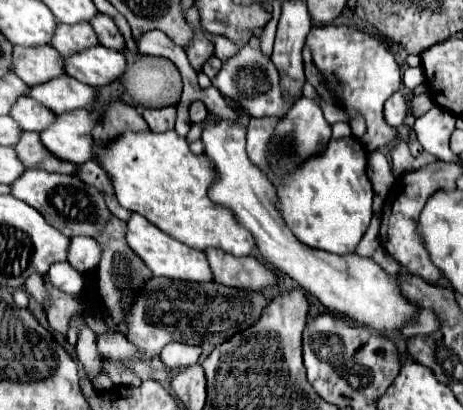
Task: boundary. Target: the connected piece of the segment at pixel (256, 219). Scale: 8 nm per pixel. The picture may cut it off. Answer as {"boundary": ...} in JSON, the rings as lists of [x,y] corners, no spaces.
{"boundary":[[[218,116],[218,122],[206,120],[202,130],[204,154],[212,168],[216,170],[216,180],[210,186],[210,200],[228,208],[236,222],[242,224],[256,240],[264,262],[276,266],[282,274],[288,274],[314,298],[318,298],[326,308],[346,314],[362,324],[376,330],[400,330],[414,314],[416,306],[408,304],[400,294],[392,276],[388,276],[376,262],[358,254],[332,254],[326,250],[314,250],[304,246],[290,234],[280,212],[276,210],[276,190],[272,182],[250,162],[246,154],[246,128],[240,120],[230,120]]]}

